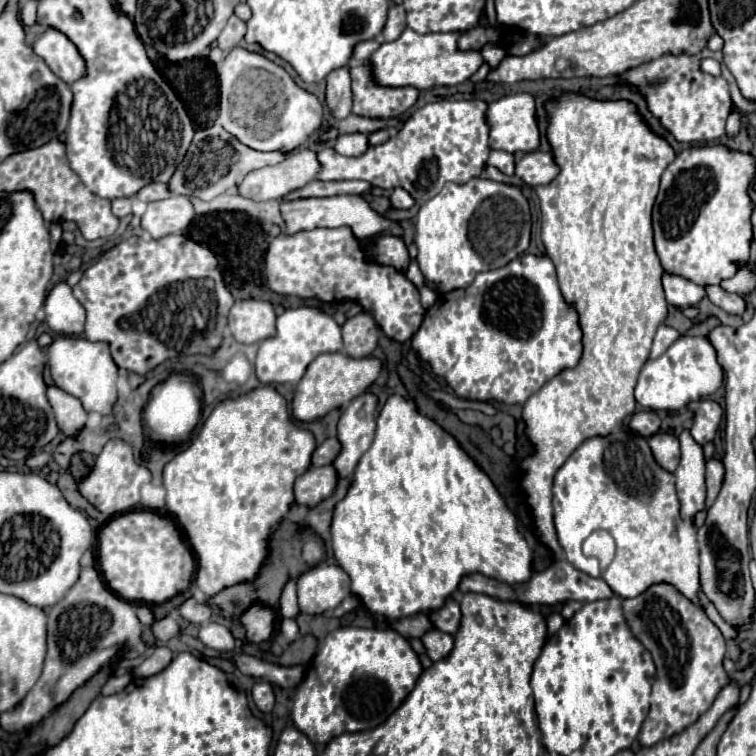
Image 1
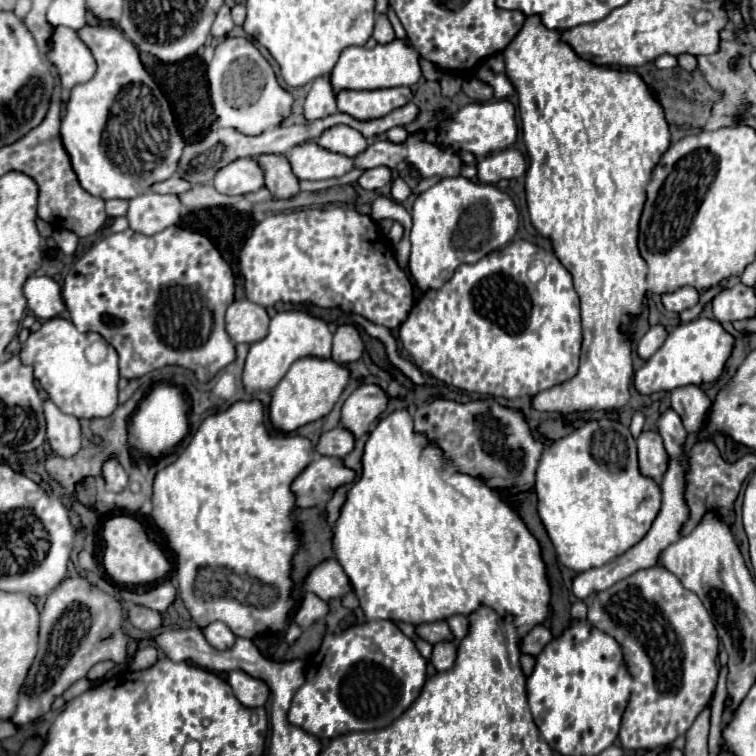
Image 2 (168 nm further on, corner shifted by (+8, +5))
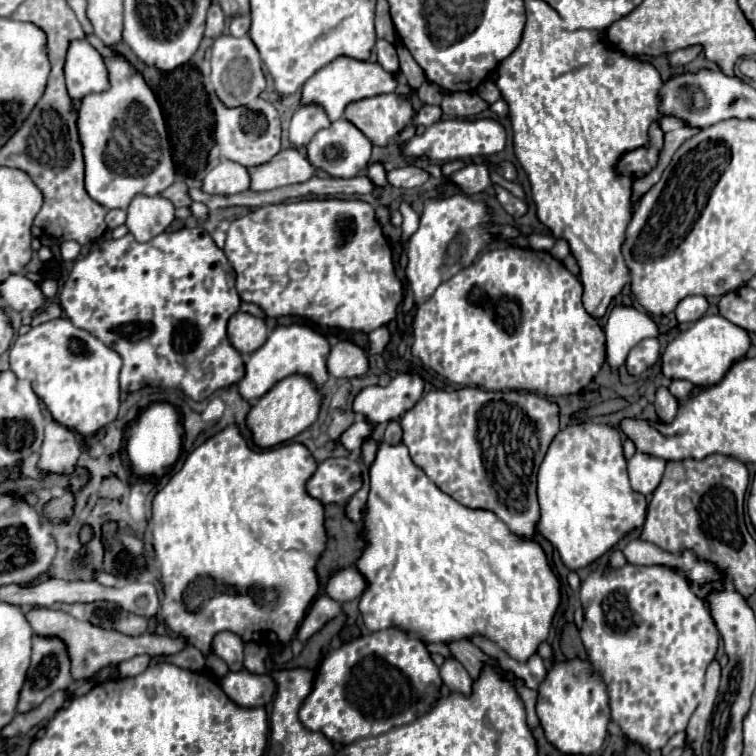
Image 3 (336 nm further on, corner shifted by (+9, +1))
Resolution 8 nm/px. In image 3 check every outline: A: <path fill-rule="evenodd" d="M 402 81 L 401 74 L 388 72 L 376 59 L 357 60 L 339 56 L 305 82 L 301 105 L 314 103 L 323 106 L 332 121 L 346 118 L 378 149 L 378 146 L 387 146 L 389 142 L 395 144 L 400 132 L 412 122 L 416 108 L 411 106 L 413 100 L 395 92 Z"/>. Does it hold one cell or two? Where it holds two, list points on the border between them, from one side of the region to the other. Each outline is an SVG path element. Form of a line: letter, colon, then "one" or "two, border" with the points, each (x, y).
A: two, border (394, 92), (379, 93), (351, 101), (344, 108), (343, 116)

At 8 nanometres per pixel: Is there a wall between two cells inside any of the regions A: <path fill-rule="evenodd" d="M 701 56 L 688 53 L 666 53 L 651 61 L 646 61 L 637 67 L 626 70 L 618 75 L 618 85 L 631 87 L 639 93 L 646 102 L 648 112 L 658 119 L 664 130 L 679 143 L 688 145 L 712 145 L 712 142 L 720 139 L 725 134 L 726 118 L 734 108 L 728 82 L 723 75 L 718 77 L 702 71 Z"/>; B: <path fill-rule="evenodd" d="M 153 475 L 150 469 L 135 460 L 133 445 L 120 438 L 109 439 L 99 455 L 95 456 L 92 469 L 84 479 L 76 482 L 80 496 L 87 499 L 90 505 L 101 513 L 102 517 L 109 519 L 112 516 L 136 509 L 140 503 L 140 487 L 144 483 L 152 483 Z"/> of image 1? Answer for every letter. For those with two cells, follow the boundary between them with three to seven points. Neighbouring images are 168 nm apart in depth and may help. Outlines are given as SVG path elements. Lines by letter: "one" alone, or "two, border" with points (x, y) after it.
A: one
B: one

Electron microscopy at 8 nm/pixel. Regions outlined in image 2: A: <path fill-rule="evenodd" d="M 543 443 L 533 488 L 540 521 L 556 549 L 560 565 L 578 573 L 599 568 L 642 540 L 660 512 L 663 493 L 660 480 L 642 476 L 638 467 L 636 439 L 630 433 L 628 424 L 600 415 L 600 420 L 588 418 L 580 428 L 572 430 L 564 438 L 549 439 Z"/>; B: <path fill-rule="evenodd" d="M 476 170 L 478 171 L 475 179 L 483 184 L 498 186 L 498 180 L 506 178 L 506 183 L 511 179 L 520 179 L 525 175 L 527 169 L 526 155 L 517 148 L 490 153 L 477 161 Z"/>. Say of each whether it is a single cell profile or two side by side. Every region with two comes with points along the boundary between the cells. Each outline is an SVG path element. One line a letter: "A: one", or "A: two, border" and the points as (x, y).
A: one
B: one

